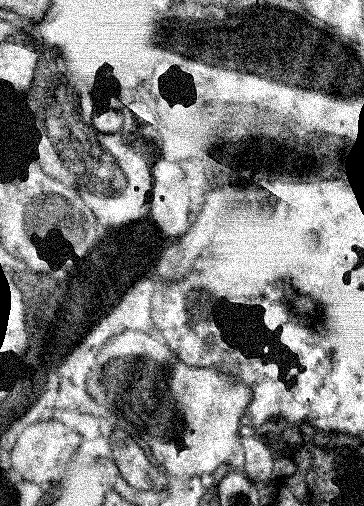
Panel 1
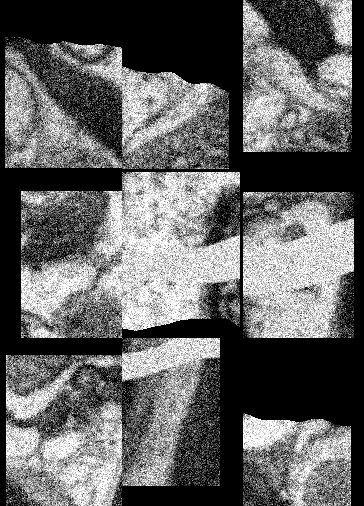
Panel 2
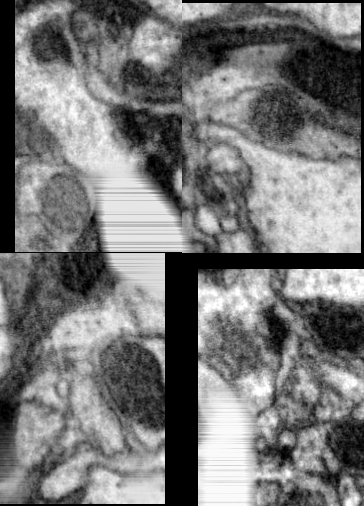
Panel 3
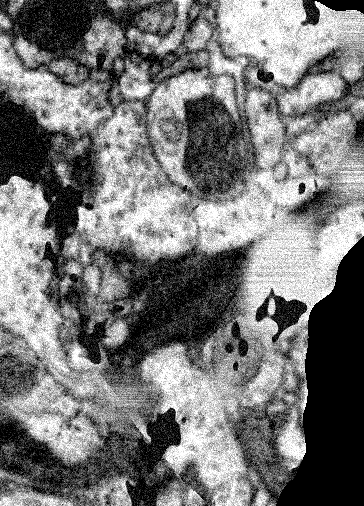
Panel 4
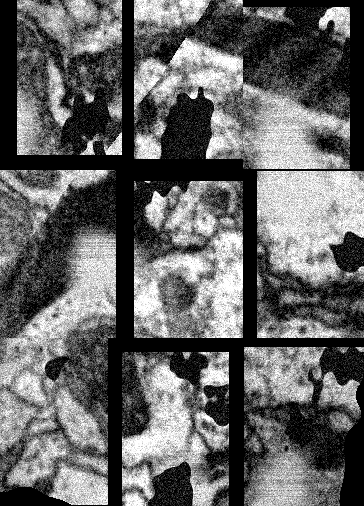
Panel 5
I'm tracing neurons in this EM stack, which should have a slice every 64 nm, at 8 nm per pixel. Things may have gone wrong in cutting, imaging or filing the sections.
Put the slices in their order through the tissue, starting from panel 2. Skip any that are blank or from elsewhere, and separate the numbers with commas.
2, 1, 5, 4, 3

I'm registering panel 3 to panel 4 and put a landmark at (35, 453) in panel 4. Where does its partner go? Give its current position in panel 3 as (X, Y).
(225, 54)

